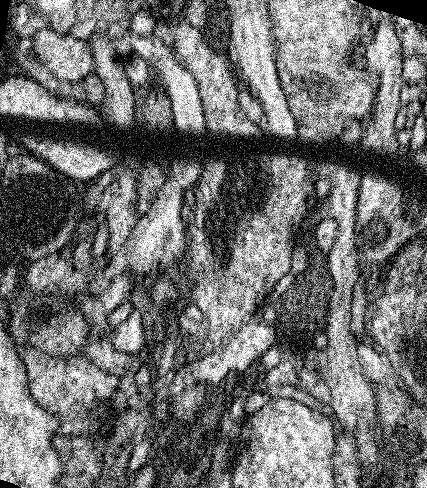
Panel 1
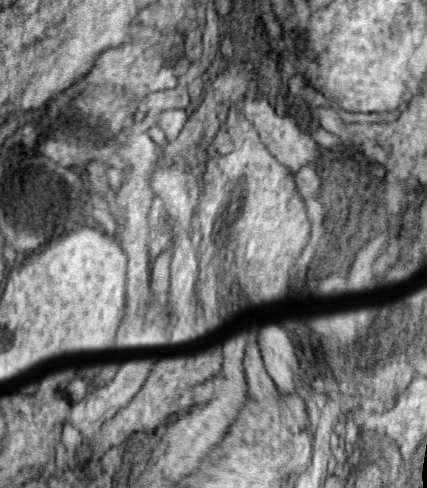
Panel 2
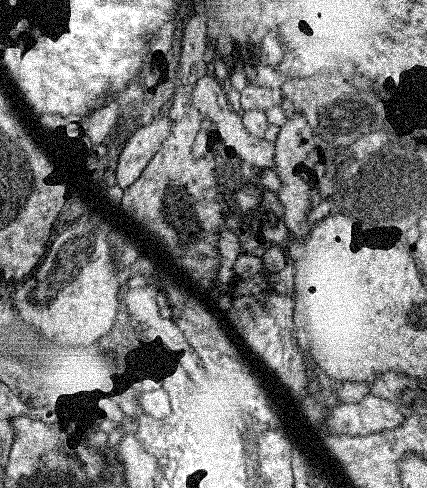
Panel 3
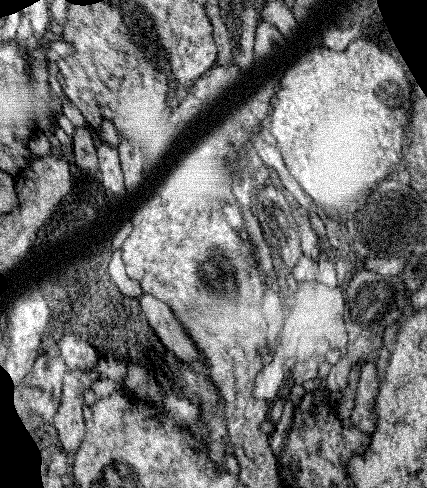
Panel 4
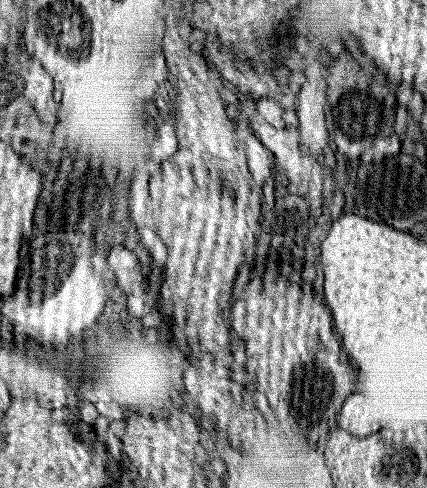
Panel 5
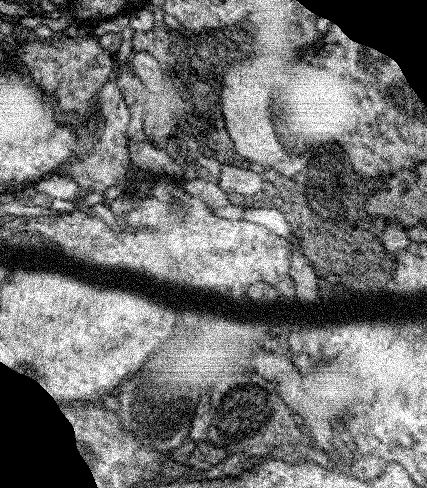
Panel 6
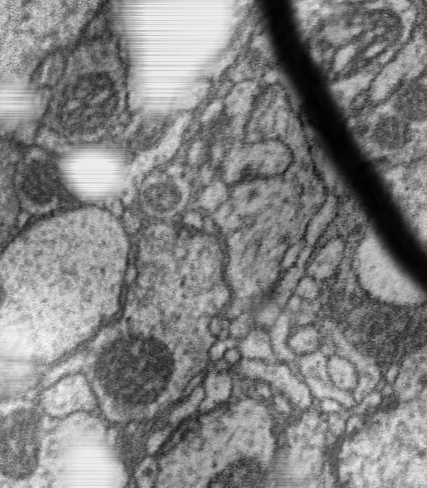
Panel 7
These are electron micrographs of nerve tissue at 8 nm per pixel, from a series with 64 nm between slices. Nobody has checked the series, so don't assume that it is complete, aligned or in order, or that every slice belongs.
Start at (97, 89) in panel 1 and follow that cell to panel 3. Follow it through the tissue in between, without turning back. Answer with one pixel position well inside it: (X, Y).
(350, 392)

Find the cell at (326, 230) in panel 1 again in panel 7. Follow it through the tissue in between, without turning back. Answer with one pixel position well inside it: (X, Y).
(323, 263)

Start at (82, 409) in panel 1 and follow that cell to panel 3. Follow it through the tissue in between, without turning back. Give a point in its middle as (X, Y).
(303, 57)

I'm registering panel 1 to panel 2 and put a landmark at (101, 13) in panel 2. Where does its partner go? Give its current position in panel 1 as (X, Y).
(17, 434)

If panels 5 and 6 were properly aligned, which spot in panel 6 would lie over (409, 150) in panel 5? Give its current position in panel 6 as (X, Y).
(185, 446)

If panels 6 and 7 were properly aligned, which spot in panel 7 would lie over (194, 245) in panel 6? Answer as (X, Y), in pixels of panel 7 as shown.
(251, 252)

